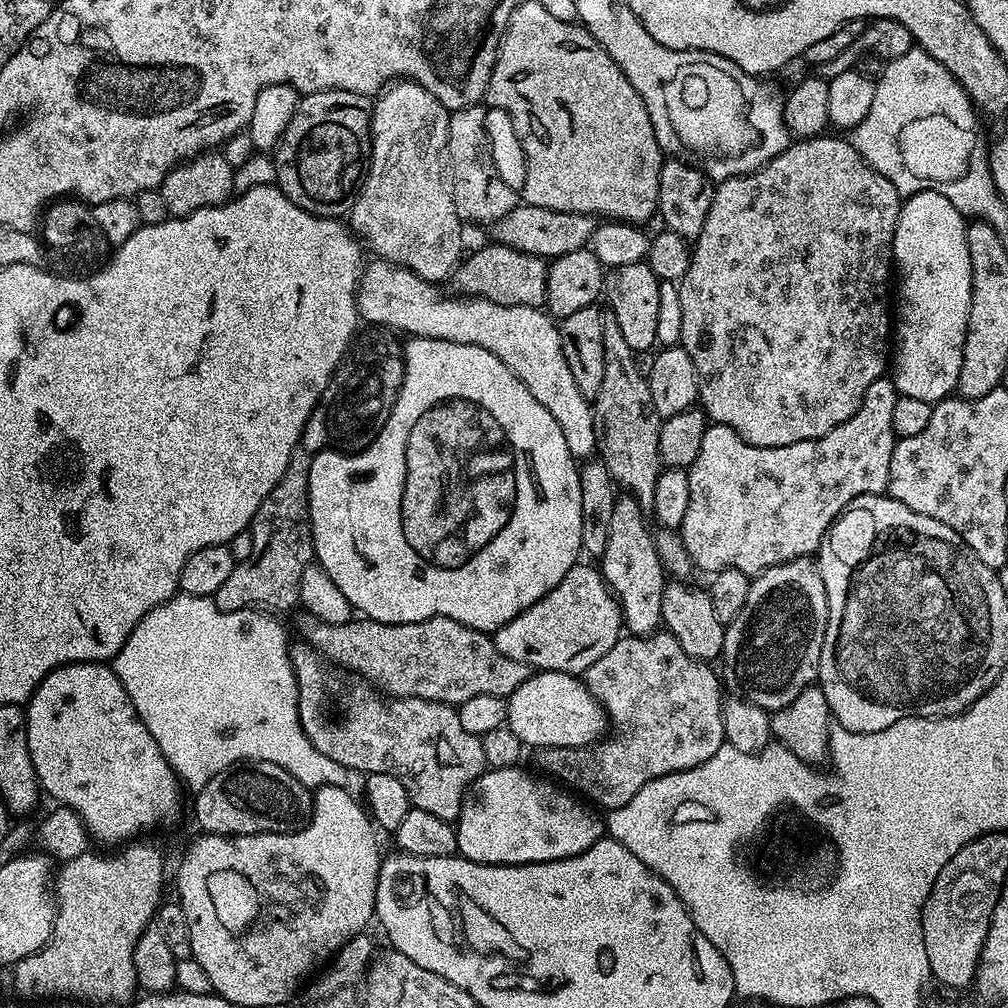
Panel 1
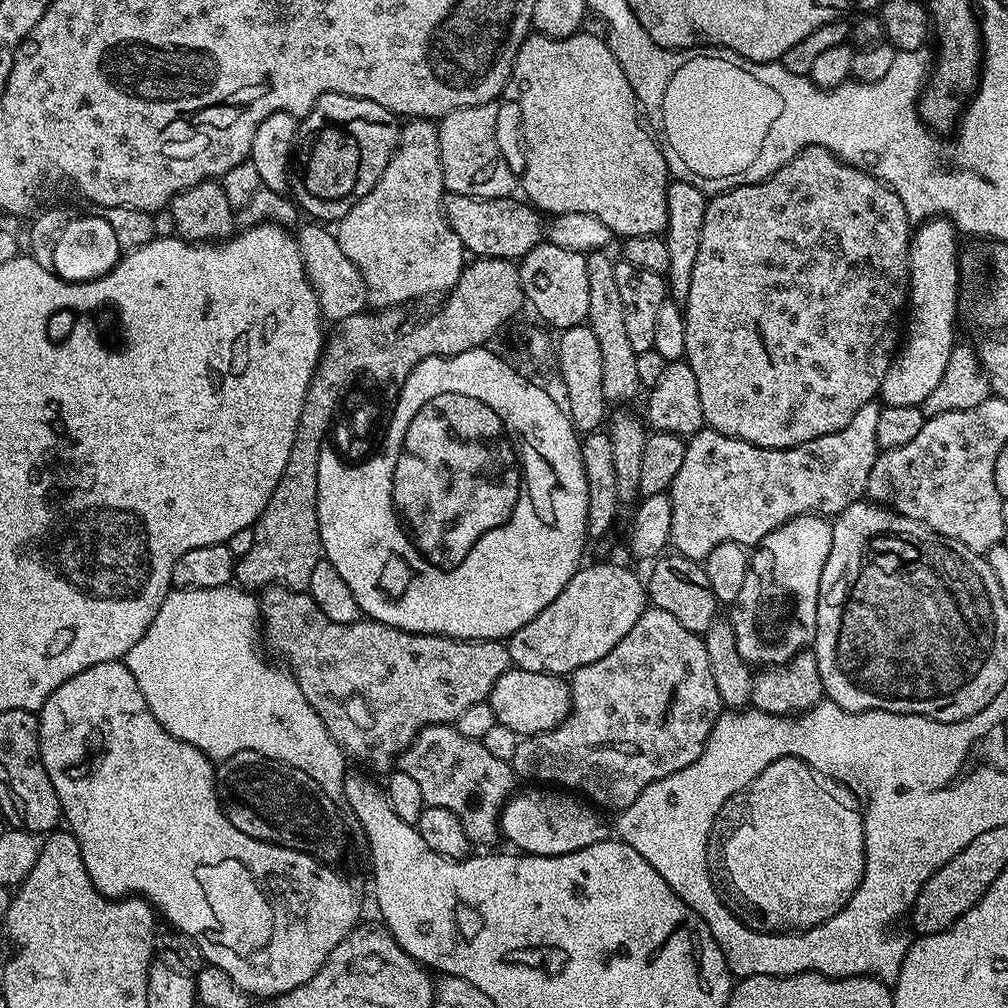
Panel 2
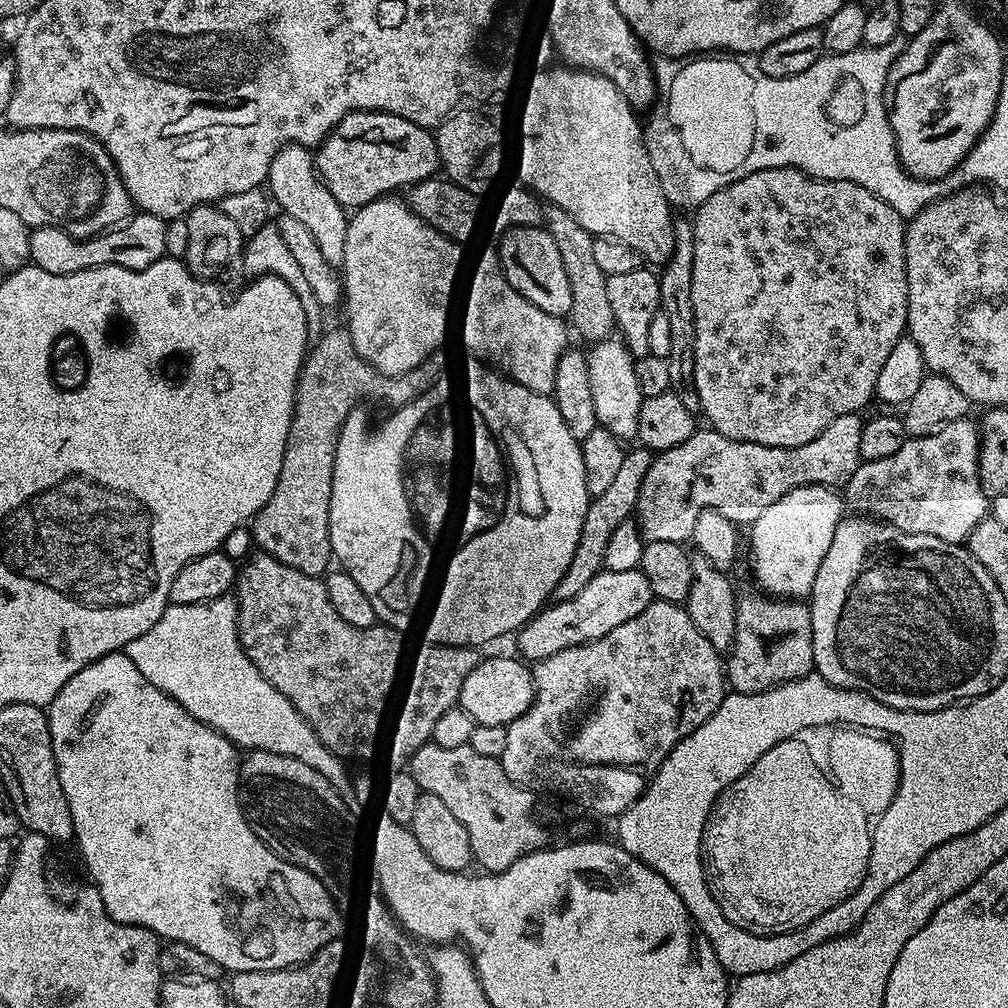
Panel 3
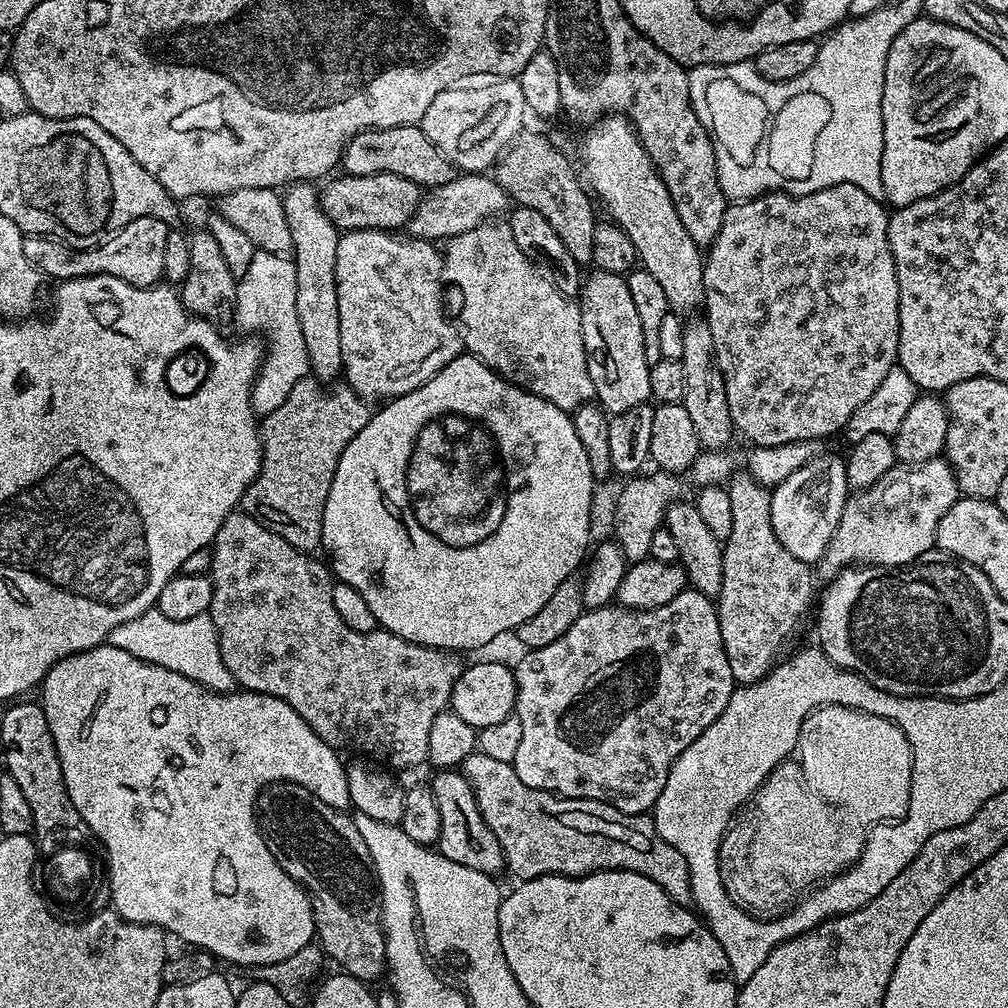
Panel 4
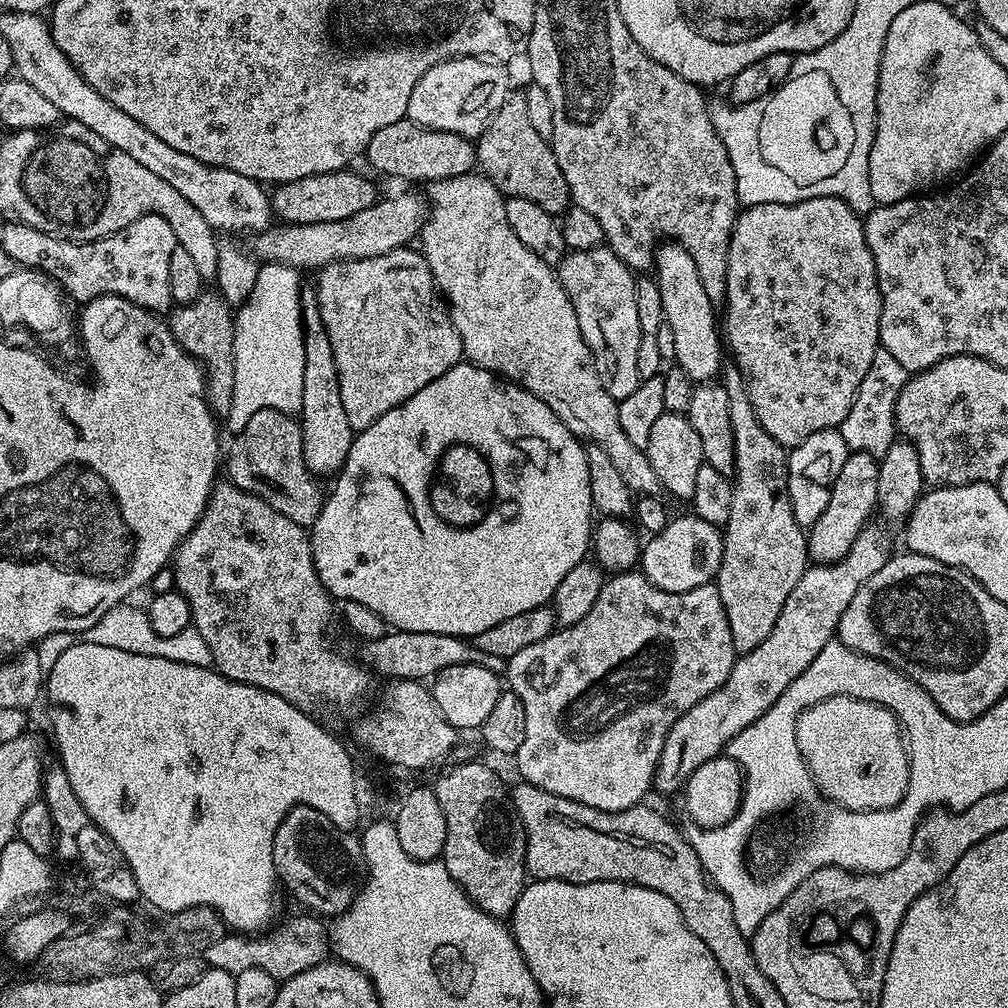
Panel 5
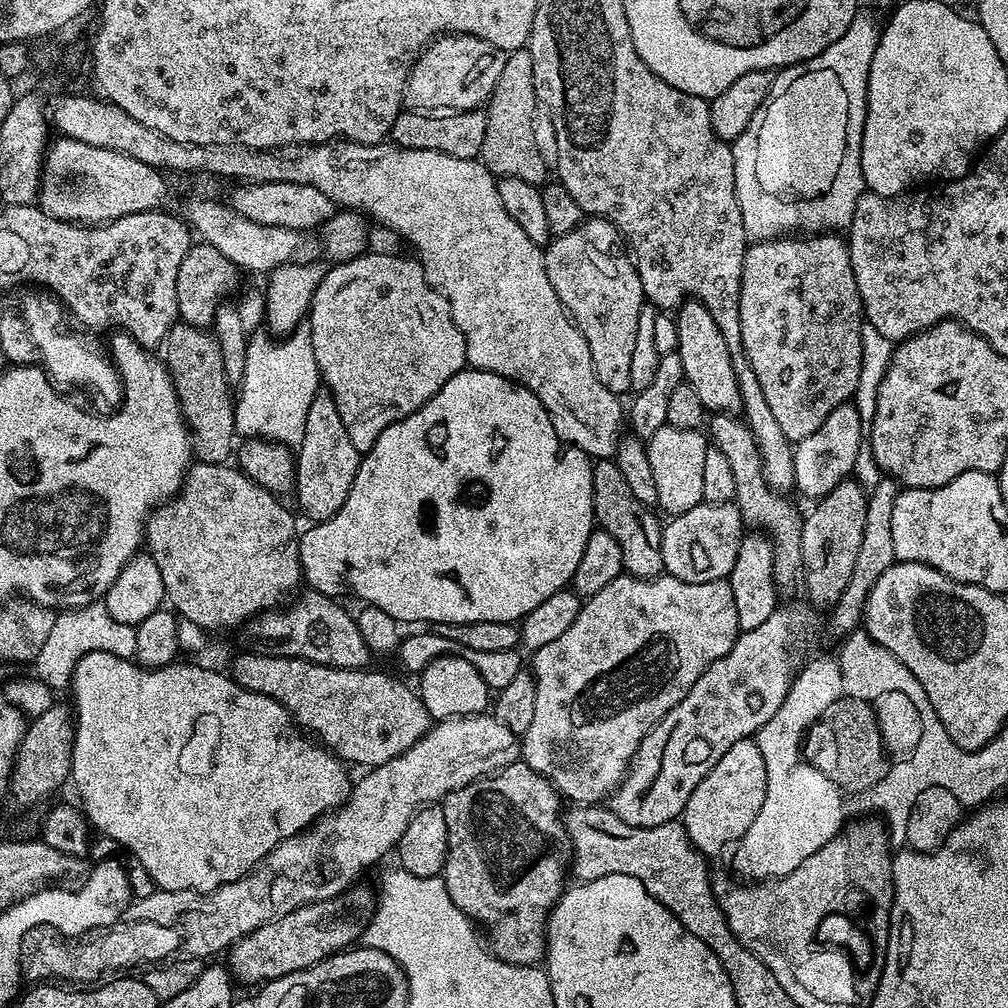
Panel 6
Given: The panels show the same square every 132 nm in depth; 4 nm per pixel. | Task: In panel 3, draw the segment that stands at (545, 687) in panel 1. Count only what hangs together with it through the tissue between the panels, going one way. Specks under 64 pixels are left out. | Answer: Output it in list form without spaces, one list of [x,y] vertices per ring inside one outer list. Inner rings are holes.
[[[513,656],[487,659],[467,680],[461,696],[462,708],[471,714],[477,725],[512,726],[520,717],[532,711],[538,699],[533,669],[523,659]]]

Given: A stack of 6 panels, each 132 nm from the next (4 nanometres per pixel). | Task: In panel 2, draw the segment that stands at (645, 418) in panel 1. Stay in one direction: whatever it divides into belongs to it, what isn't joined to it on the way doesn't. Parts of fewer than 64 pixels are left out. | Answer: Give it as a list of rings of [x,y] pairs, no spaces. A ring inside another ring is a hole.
[[[607,251],[587,253],[586,274],[590,274],[590,306],[588,307],[589,328],[594,330],[598,338],[598,350],[602,350],[602,390],[604,397],[613,405],[624,406],[627,400],[636,396],[636,391],[641,391],[641,384],[638,382],[638,362],[634,346],[630,346],[630,338],[626,334],[626,322],[622,318],[622,298],[618,294],[618,285],[614,283],[614,260],[608,257]]]

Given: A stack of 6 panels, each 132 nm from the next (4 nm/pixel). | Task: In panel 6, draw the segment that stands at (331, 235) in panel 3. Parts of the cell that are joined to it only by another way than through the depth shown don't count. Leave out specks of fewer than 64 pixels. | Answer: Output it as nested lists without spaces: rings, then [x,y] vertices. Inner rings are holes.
[[[326,390],[316,393],[310,410],[306,413],[306,434],[302,434],[302,446],[295,453],[296,486],[294,497],[300,508],[309,516],[309,521],[329,520],[346,502],[346,494],[356,477],[362,453],[350,442],[342,418],[338,418],[338,406]]]

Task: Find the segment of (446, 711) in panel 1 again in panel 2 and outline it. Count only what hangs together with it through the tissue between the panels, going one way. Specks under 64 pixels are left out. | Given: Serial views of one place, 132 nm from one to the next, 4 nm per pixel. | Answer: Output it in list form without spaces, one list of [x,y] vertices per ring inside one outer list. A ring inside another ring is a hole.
[[[429,724],[427,728],[414,737],[412,744],[398,757],[399,771],[410,774],[422,790],[425,805],[430,808],[441,808],[458,814],[458,822],[462,822],[462,830],[466,830],[468,839],[473,845],[492,844],[498,840],[498,821],[510,793],[513,791],[514,773],[509,761],[494,758],[486,750],[483,742],[466,738],[457,728],[447,724]]]

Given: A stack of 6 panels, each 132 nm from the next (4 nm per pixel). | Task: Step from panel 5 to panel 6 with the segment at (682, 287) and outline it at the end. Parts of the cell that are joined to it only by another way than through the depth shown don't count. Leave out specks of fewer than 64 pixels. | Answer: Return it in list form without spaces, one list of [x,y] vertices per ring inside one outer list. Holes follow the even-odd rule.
[[[686,300],[675,309],[674,319],[678,328],[676,353],[682,358],[684,383],[694,386],[702,406],[712,414],[736,414],[741,411],[740,391],[736,386],[734,366],[730,366],[730,350],[726,350],[726,338],[718,330],[718,325],[702,306],[700,300]]]

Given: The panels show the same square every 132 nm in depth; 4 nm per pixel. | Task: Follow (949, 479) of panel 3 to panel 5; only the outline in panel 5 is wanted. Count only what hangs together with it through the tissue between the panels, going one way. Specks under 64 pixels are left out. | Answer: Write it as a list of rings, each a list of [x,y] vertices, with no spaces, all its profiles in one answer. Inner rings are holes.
[[[866,526],[860,531],[854,546],[850,546],[844,559],[837,564],[813,563],[809,566],[802,574],[802,578],[798,578],[798,586],[790,590],[790,598],[786,598],[786,606],[782,606],[782,614],[778,614],[778,622],[771,634],[749,652],[737,655],[730,674],[722,682],[722,686],[706,694],[702,702],[690,706],[690,710],[686,710],[686,714],[682,714],[682,718],[674,722],[670,734],[666,734],[660,760],[656,763],[654,788],[657,793],[659,791],[679,793],[690,778],[690,774],[694,774],[694,770],[698,770],[698,766],[702,766],[704,762],[710,762],[710,758],[721,755],[727,749],[728,743],[738,734],[742,734],[742,730],[746,730],[746,726],[762,718],[762,714],[766,714],[766,710],[770,710],[770,706],[778,702],[786,686],[790,686],[790,682],[794,682],[794,678],[798,678],[798,674],[802,674],[802,670],[806,670],[806,666],[810,666],[810,662],[818,658],[822,646],[829,644],[837,635],[842,614],[846,606],[850,606],[850,598],[854,598],[860,587],[871,576],[878,574],[878,570],[882,570],[884,563],[890,559],[890,551],[888,552],[887,546],[883,544],[883,534],[872,527]]]

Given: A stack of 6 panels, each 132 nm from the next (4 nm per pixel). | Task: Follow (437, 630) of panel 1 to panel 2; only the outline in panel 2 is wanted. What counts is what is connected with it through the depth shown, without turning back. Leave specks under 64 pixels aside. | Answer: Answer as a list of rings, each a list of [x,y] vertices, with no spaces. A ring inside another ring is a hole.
[[[281,584],[268,585],[259,593],[258,599],[263,643],[267,647],[269,644],[281,656],[279,659],[283,661],[292,677],[298,682],[302,694],[306,694],[306,702],[310,702],[310,706],[314,706],[314,714],[318,714],[318,718],[322,718],[322,726],[326,726],[330,738],[334,738],[334,742],[344,752],[345,757],[352,759],[353,756],[354,759],[361,760],[365,764],[361,764],[365,769],[377,768],[381,774],[387,773],[397,763],[400,753],[408,749],[414,737],[422,729],[427,728],[429,724],[451,725],[462,714],[462,710],[470,710],[470,706],[485,703],[488,695],[494,690],[494,682],[498,682],[498,678],[502,678],[502,674],[506,674],[508,669],[513,667],[507,643],[499,640],[455,640],[449,636],[431,636],[421,632],[407,632],[401,628],[379,624],[376,620],[367,618],[355,620],[353,624],[330,622],[330,618],[326,618],[326,614],[322,614],[322,610],[318,610],[314,598],[309,596],[307,592],[292,592]]]

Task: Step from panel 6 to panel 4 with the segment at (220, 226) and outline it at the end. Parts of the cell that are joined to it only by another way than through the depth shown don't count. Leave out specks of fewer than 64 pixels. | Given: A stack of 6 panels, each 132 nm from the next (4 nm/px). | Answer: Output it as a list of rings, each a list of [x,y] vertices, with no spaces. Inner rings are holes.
[[[478,172],[458,174],[450,182],[429,188],[421,195],[418,210],[414,210],[406,232],[417,240],[447,242],[453,236],[464,234],[466,230],[474,230],[479,224],[503,217],[509,208],[510,199],[506,190],[502,190],[502,186],[491,175]]]

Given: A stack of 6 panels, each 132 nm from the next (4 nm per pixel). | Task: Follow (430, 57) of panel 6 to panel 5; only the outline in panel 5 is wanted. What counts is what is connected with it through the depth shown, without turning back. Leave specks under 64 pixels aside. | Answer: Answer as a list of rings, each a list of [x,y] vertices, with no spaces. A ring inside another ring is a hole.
[[[458,56],[436,64],[412,87],[407,119],[439,132],[453,132],[469,138],[479,137],[490,114],[503,104],[510,94],[505,65],[478,56]]]

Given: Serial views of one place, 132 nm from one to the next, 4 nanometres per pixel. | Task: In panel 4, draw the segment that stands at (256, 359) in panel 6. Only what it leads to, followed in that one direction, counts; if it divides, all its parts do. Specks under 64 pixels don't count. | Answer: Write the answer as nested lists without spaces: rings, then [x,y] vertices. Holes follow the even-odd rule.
[[[257,249],[248,270],[244,276],[239,277],[236,286],[234,324],[237,324],[244,334],[264,332],[264,359],[260,361],[260,370],[252,384],[252,411],[260,418],[278,410],[278,406],[286,402],[286,394],[294,390],[294,382],[298,382],[310,372],[306,342],[303,341],[302,329],[298,326],[298,306],[294,306],[298,291],[296,274],[296,264],[291,257]]]

